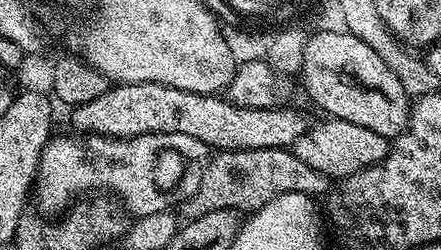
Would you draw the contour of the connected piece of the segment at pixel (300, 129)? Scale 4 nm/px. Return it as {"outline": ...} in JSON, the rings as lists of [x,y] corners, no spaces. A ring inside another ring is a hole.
{"outline":[[[118,83],[109,86],[98,101],[86,101],[86,105],[71,112],[77,132],[85,135],[109,135],[115,139],[133,139],[139,135],[169,135],[186,133],[186,137],[198,137],[210,149],[216,151],[249,151],[250,149],[291,149],[310,129],[310,122],[292,105],[277,105],[250,109],[229,103],[219,94],[203,95],[186,93],[186,89],[174,89],[157,83]]]}

